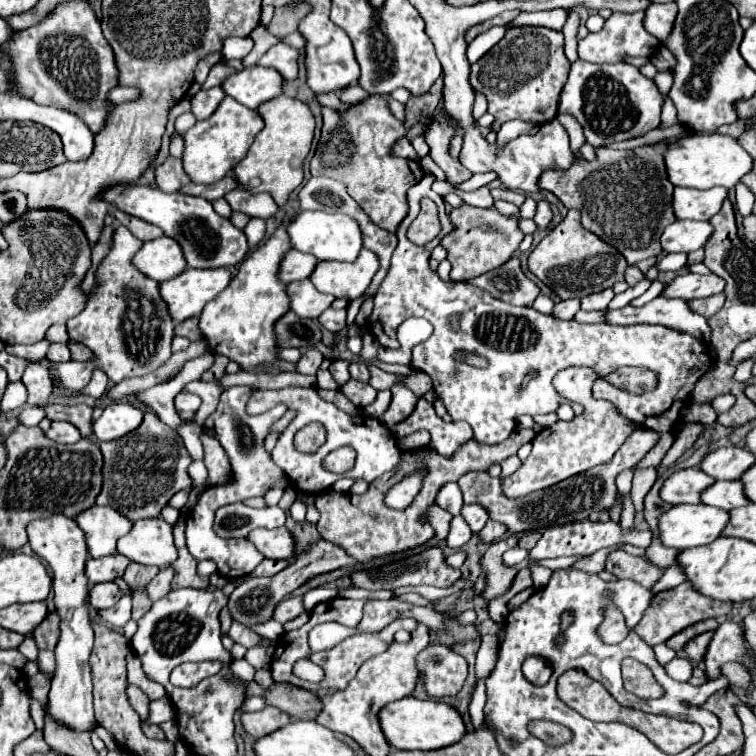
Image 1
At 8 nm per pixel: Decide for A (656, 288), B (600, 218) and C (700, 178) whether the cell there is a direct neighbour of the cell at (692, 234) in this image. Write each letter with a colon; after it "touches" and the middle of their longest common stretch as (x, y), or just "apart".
A: apart
B: touches (662, 233)
C: apart

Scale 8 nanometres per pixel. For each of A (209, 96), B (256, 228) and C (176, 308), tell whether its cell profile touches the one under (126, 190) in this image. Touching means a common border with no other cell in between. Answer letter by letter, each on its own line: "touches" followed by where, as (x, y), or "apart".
A: apart
B: touches (246, 239)
C: touches (208, 268)

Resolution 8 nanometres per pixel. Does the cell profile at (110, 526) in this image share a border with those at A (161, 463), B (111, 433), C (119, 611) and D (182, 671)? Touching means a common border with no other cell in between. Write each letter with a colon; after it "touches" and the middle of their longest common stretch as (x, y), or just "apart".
A: touches (116, 511)
B: apart
C: apart
D: apart

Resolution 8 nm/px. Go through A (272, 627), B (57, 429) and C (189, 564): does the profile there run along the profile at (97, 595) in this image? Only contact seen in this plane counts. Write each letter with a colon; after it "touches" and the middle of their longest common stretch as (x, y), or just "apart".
A: apart
B: apart
C: apart

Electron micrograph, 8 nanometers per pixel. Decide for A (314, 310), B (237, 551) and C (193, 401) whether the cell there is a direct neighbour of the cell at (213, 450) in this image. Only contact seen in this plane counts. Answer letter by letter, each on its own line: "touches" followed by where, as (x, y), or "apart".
A: apart
B: touches (228, 461)
C: apart

